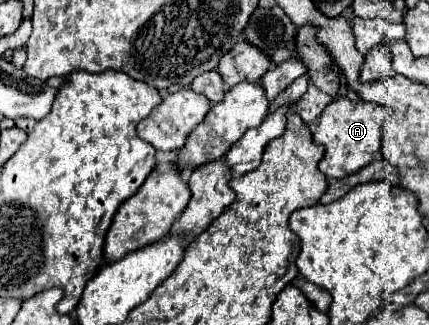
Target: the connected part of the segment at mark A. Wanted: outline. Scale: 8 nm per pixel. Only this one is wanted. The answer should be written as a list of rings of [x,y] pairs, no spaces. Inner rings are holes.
[[[346,96],[332,100],[320,114],[320,122],[314,132],[314,140],[326,148],[326,154],[318,164],[320,172],[328,180],[336,180],[364,168],[378,158],[382,150],[382,122],[388,114],[388,108],[374,102],[352,102]]]

